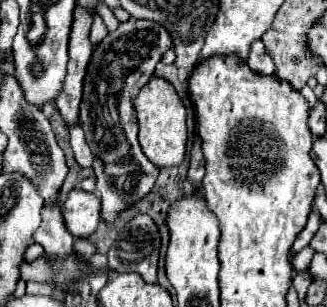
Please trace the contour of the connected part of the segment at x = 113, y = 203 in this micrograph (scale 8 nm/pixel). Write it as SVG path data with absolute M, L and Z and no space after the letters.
M129 18L95 46L87 66L79 120L85 130L87 144L95 156L93 170L97 176L97 194L101 196L103 204L101 216L109 224L117 220L121 210L149 194L159 176L159 168L147 160L137 142L139 124L135 118L133 102L169 48L171 38L161 24Z

